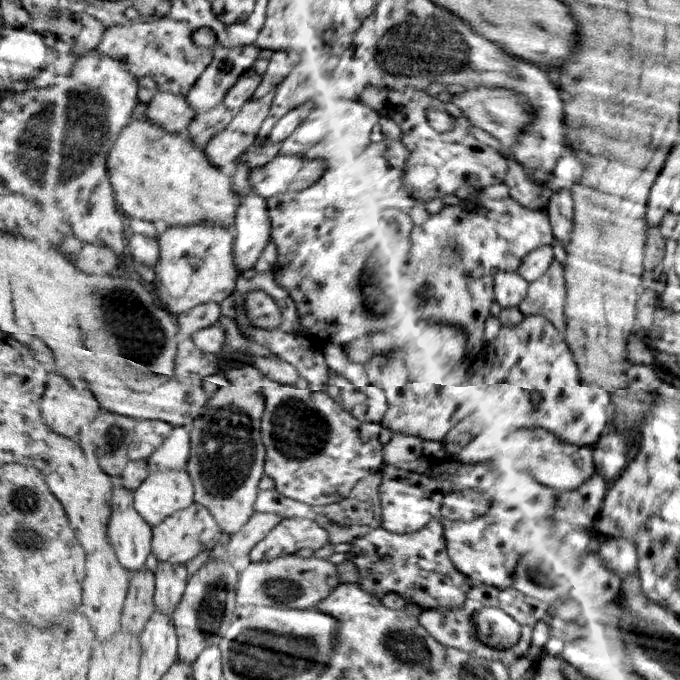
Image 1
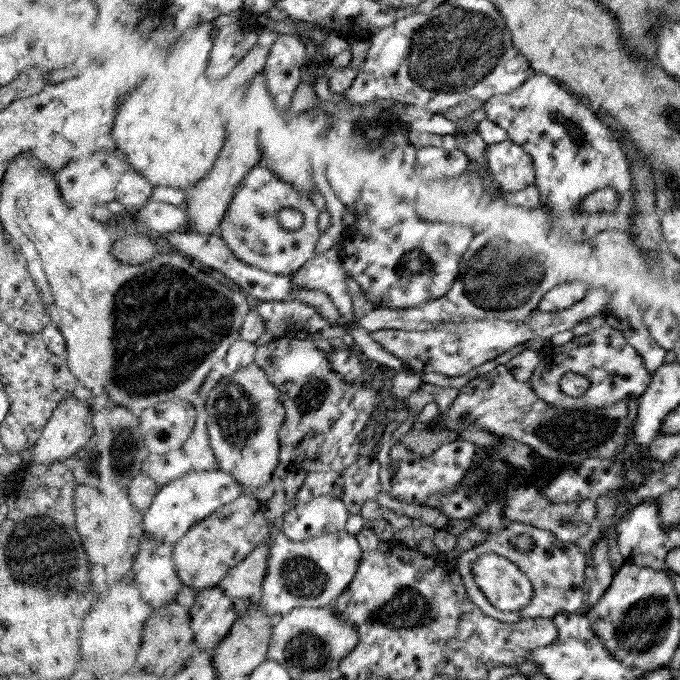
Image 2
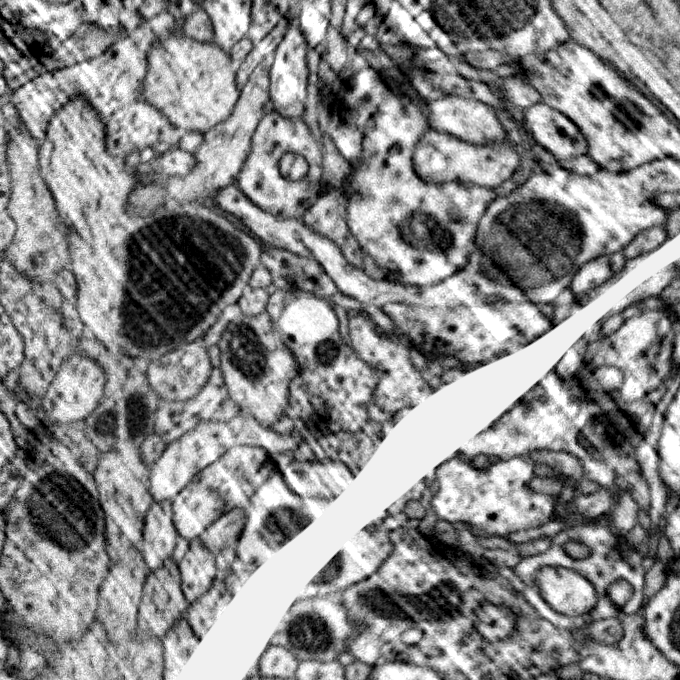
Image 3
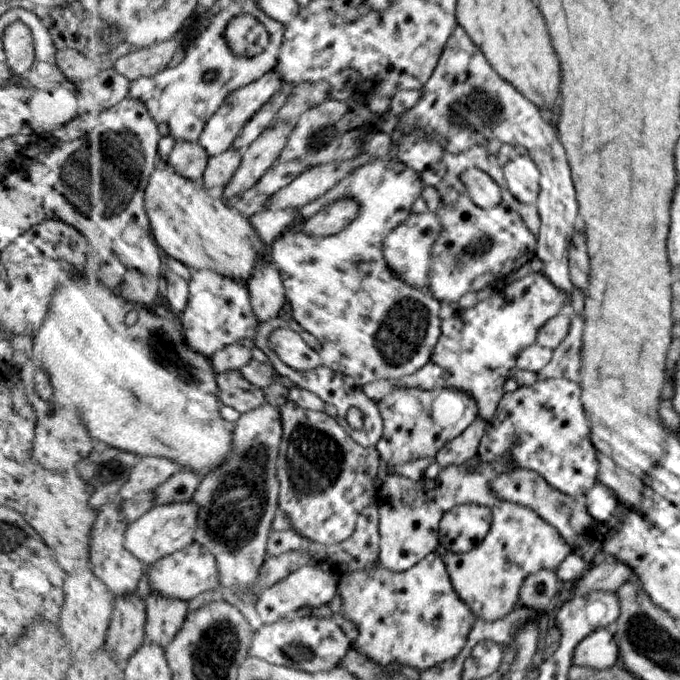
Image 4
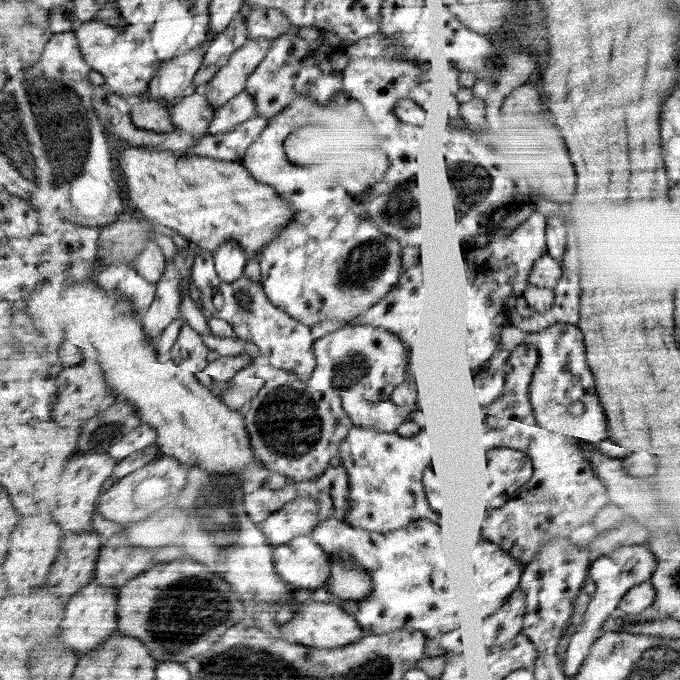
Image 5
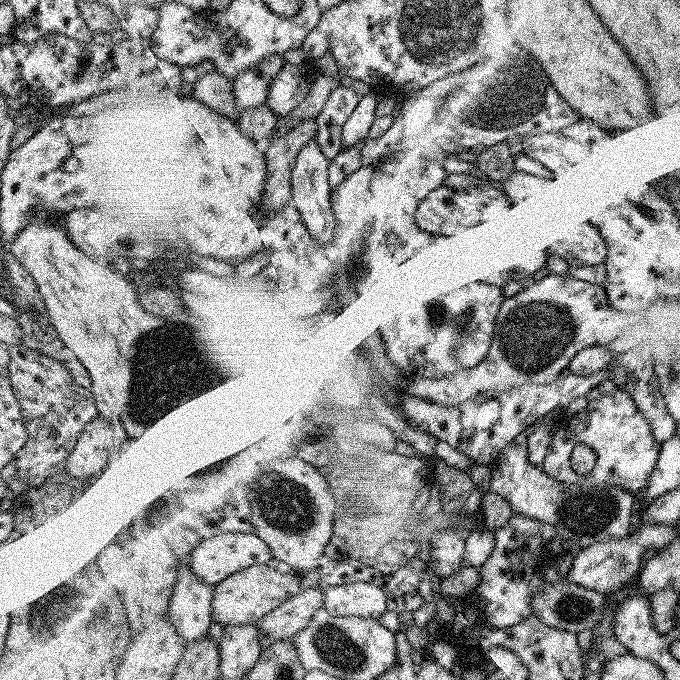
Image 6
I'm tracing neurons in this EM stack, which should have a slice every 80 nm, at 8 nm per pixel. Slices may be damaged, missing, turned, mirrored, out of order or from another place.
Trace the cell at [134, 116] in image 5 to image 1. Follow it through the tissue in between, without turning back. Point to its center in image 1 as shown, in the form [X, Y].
[173, 112]

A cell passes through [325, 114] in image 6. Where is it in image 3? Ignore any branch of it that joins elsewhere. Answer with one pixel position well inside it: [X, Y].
[315, 17]

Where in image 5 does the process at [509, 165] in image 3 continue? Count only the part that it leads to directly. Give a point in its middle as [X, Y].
[368, 167]

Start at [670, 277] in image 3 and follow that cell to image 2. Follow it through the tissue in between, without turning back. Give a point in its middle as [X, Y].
[455, 349]

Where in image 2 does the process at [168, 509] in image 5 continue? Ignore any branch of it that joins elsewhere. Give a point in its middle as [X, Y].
[216, 545]

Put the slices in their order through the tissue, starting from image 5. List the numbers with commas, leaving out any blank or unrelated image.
5, 4, 1, 6, 2, 3

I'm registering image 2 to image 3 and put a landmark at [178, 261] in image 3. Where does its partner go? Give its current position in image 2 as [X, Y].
[167, 319]

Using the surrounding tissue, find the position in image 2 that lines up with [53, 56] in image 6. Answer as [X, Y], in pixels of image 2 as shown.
[4, 38]

